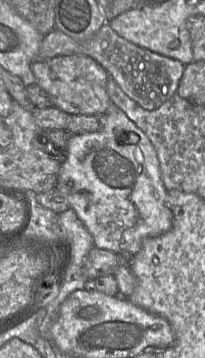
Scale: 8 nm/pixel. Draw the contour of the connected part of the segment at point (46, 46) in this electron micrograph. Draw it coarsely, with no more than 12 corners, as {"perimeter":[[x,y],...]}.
{"perimeter":[[105,23],[88,41],[53,29],[35,61],[84,54],[146,110],[176,94],[185,65]]}

